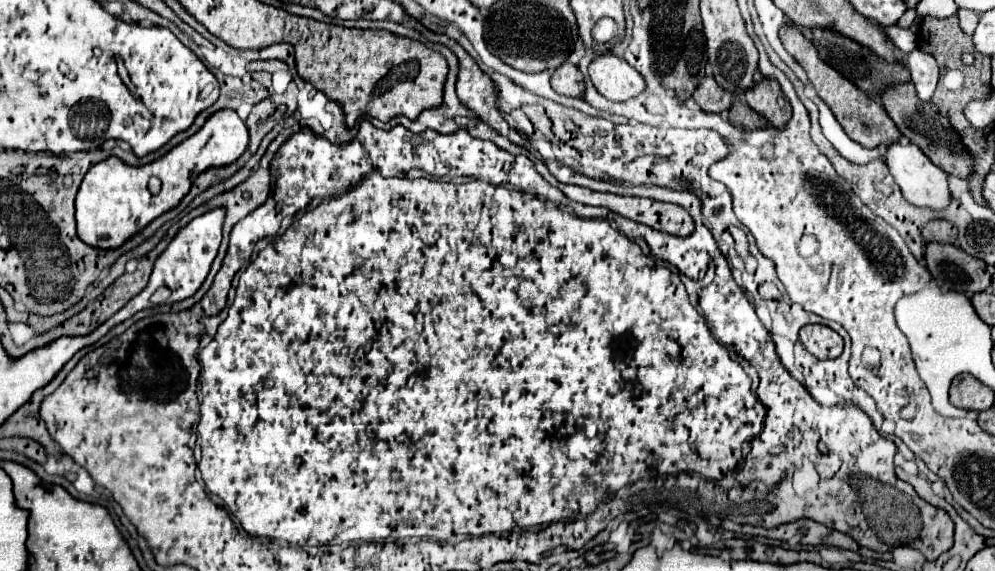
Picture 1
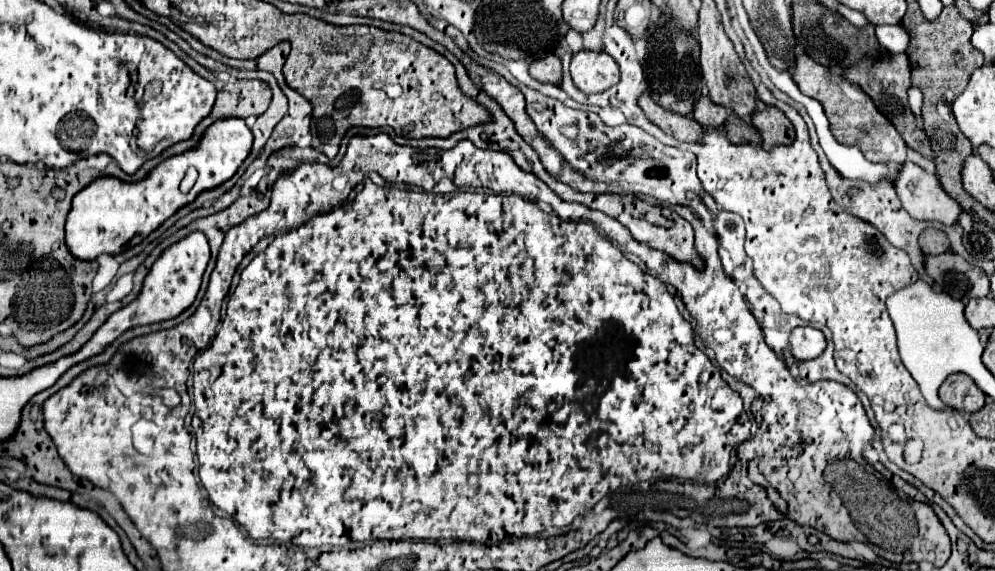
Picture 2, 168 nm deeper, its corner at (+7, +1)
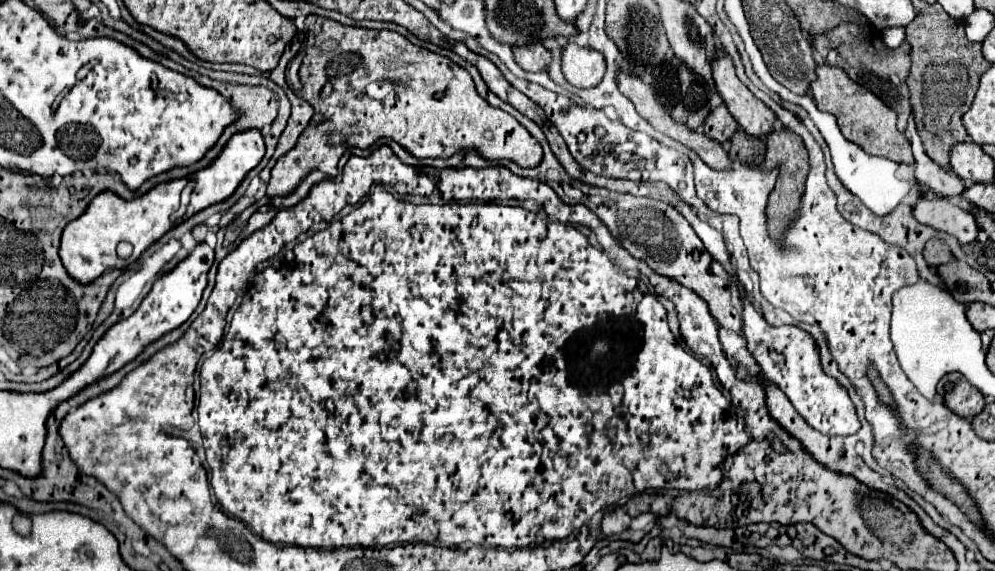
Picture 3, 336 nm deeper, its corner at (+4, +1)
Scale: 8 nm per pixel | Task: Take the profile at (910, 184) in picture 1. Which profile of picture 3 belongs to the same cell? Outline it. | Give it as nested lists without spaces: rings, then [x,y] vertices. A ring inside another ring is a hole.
[[[919,196],[913,214],[921,224],[955,236],[961,246],[977,240],[979,234],[977,218],[971,212],[951,204],[947,198],[929,200],[927,196]]]

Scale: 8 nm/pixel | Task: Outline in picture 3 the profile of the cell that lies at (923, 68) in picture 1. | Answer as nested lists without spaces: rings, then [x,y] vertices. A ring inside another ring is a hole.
[[[913,118],[907,124],[905,130],[907,140],[913,146],[913,156],[915,156],[915,178],[925,184],[931,192],[943,194],[943,196],[959,196],[965,190],[965,182],[959,180],[959,176],[955,176],[951,170],[941,168],[939,164],[935,164],[923,150],[921,146],[921,138],[915,130],[915,122]]]

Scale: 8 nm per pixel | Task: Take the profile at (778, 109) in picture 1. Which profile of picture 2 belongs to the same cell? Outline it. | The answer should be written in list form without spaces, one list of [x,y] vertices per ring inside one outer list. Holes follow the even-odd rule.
[[[764,106],[764,110],[754,112],[750,118],[762,136],[764,150],[770,150],[776,144],[792,142],[794,128],[784,112],[780,112],[776,106]]]

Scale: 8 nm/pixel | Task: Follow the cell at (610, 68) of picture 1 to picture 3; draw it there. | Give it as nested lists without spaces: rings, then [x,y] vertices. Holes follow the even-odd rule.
[[[575,42],[563,46],[561,68],[565,80],[577,88],[597,86],[605,74],[603,56],[597,50],[577,46]]]

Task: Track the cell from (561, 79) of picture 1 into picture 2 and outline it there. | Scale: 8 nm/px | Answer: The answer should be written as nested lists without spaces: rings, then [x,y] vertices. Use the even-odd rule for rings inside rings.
[[[548,54],[542,60],[532,62],[530,72],[532,72],[532,78],[546,82],[546,84],[560,86],[560,82],[562,82],[562,62],[554,54]]]

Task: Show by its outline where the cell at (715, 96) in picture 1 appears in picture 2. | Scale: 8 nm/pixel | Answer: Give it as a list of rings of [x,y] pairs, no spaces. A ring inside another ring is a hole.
[[[702,96],[696,104],[694,104],[694,112],[692,112],[692,118],[698,122],[698,124],[704,124],[704,126],[722,126],[724,120],[728,118],[730,110],[720,106],[720,104],[714,104],[708,96]]]

